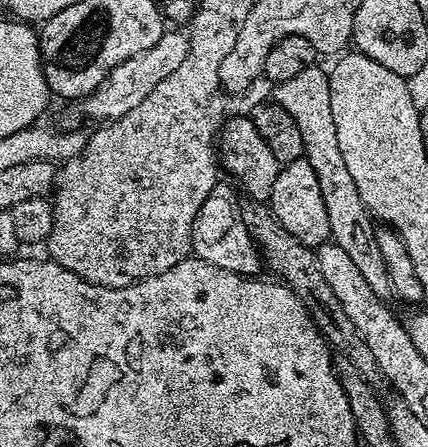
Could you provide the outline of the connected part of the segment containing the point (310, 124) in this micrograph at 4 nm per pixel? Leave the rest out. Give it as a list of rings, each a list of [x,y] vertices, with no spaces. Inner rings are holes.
[[[314,66],[295,74],[295,78],[287,78],[287,82],[276,85],[272,89],[272,99],[291,118],[295,118],[295,126],[299,126],[299,134],[303,134],[305,143],[304,159],[311,162],[311,170],[315,170],[315,178],[319,178],[319,191],[323,193],[323,203],[327,206],[327,222],[331,222],[329,231],[332,243],[343,246],[355,266],[363,273],[363,278],[371,285],[371,290],[382,298],[390,295],[389,275],[377,245],[377,232],[373,228],[374,221],[366,208],[363,198],[359,198],[359,190],[355,190],[355,182],[343,163],[343,153],[339,151],[339,138],[335,135],[335,118],[331,114],[331,90],[329,89],[329,72]]]

